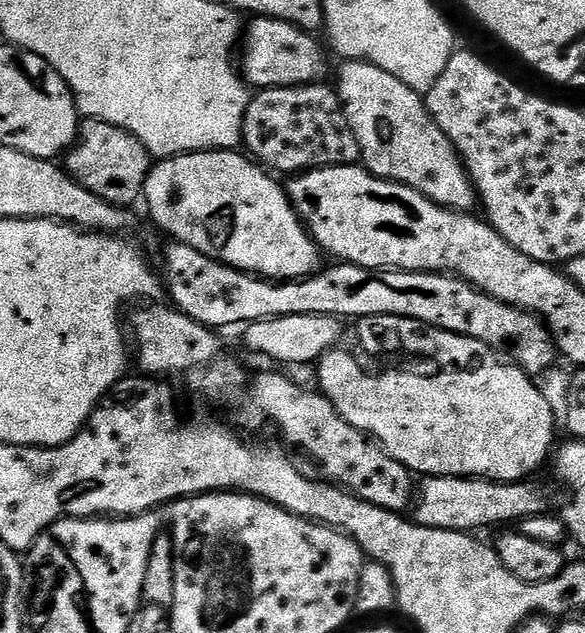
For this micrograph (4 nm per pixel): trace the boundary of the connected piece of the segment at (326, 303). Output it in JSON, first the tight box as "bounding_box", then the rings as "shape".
{"bounding_box":[162,241,558,376],"shape":[[[173,241],[172,246],[168,246],[164,250],[164,270],[162,269],[162,278],[166,283],[166,294],[169,294],[171,305],[177,310],[181,310],[186,316],[190,316],[195,322],[200,322],[203,326],[209,328],[217,328],[216,326],[236,326],[247,324],[249,322],[261,322],[267,318],[285,318],[286,316],[306,316],[307,314],[329,314],[331,318],[339,318],[341,320],[359,320],[361,318],[369,318],[375,314],[393,314],[394,316],[402,316],[403,318],[413,318],[419,322],[425,322],[431,326],[441,326],[444,330],[449,330],[455,334],[461,334],[467,338],[478,340],[482,344],[489,346],[491,350],[496,351],[497,355],[503,356],[511,365],[520,367],[525,374],[529,376],[537,376],[543,370],[548,370],[552,366],[552,361],[558,358],[558,351],[555,342],[552,340],[552,333],[548,327],[528,310],[519,310],[510,304],[502,304],[498,300],[494,300],[488,294],[483,294],[477,290],[475,286],[465,282],[464,279],[455,277],[447,272],[442,274],[412,274],[408,270],[364,270],[360,266],[349,266],[347,264],[332,264],[327,268],[321,269],[319,272],[312,275],[311,278],[301,278],[299,280],[265,280],[254,274],[246,274],[242,270],[236,270],[233,266],[225,266],[223,262],[218,262],[216,259],[206,256],[202,252],[198,252],[194,248],[184,245],[182,242]]]}

